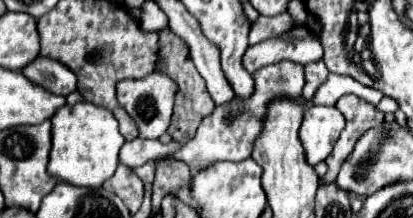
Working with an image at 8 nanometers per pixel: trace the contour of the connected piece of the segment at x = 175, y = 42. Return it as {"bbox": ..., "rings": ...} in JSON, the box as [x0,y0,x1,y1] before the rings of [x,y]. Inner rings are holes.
{"bbox":[155,28,215,142],"rings":[[[163,28],[157,32],[159,34],[159,58],[157,58],[157,66],[155,70],[169,76],[175,84],[177,84],[177,94],[175,94],[175,110],[173,110],[173,118],[171,118],[171,126],[169,126],[169,134],[173,136],[173,140],[177,142],[187,142],[191,136],[195,136],[197,126],[201,124],[201,120],[205,116],[209,116],[215,108],[215,102],[211,100],[203,78],[199,76],[197,68],[191,64],[191,56],[189,56],[189,46],[185,44],[185,40],[181,40],[179,36],[175,36],[169,28]]]}

